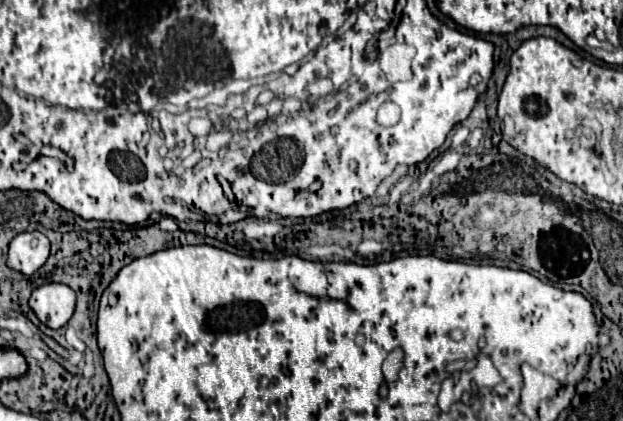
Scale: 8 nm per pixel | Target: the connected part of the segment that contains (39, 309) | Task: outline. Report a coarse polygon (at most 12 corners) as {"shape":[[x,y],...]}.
{"shape":[[46,283],[30,296],[30,308],[50,328],[74,314],[76,293]]}

